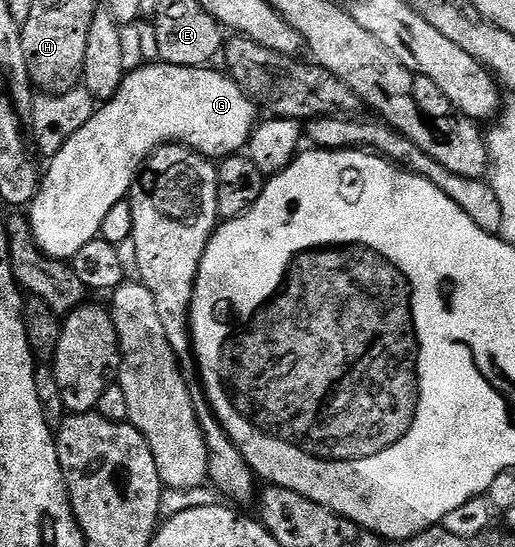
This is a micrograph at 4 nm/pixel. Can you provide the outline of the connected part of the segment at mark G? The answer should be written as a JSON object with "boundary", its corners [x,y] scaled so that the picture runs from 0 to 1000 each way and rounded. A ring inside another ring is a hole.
{"boundary":[[[313,113],[254,122],[233,150],[233,165],[216,183],[204,185],[117,267],[107,285],[95,287],[85,320],[74,338],[70,362],[54,375],[54,400],[66,441],[85,466],[105,475],[142,477],[148,457],[171,442],[192,437],[196,408],[210,384],[243,367],[252,356],[256,333],[268,322],[293,280],[318,263],[359,263],[375,278],[402,289],[437,289],[468,280],[483,265],[495,227],[503,225],[505,205],[476,165],[437,130],[414,132],[414,122],[359,124]]]}

